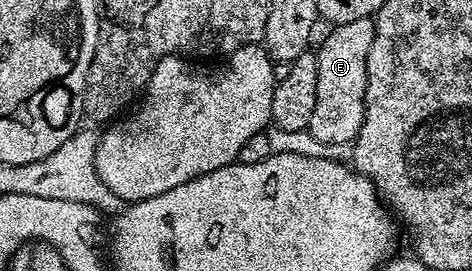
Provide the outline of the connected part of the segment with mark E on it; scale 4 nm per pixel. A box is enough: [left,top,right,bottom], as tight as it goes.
[308,18,375,147]

